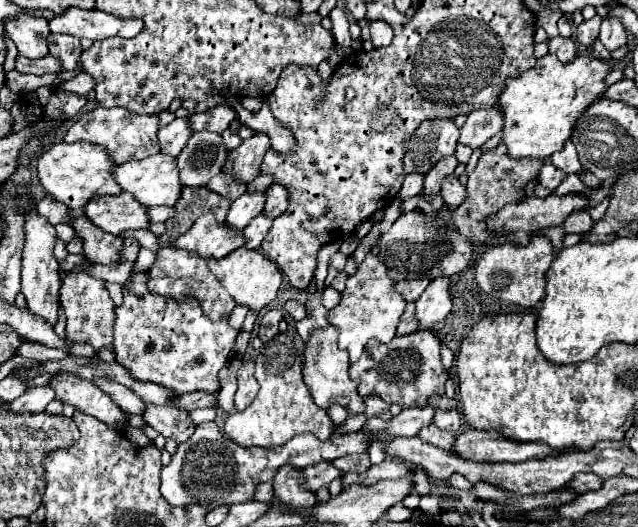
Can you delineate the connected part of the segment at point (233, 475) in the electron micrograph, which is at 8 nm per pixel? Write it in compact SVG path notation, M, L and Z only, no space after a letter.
M203 423L197 427L197 431L191 435L187 443L181 443L177 447L177 453L171 457L171 463L161 469L161 495L171 505L203 505L209 509L215 509L219 505L235 505L245 503L253 499L253 491L259 483L271 481L275 477L275 471L281 465L293 465L297 469L305 469L319 461L333 461L337 457L349 455L349 453L365 453L367 451L367 439L363 439L363 431L357 433L333 433L327 441L319 441L315 435L295 435L289 443L275 447L275 449L261 449L261 447L241 447L235 441L227 439L215 423Z

